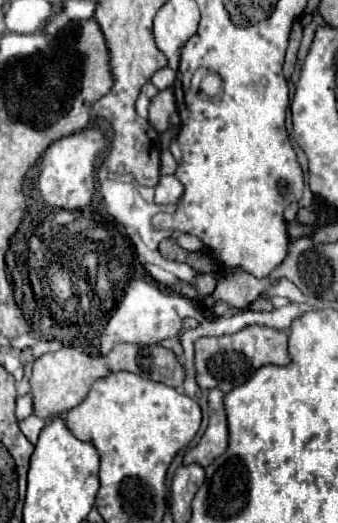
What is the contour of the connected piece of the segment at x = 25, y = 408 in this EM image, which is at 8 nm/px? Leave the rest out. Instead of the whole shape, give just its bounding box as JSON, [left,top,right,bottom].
[17,395,33,419]

